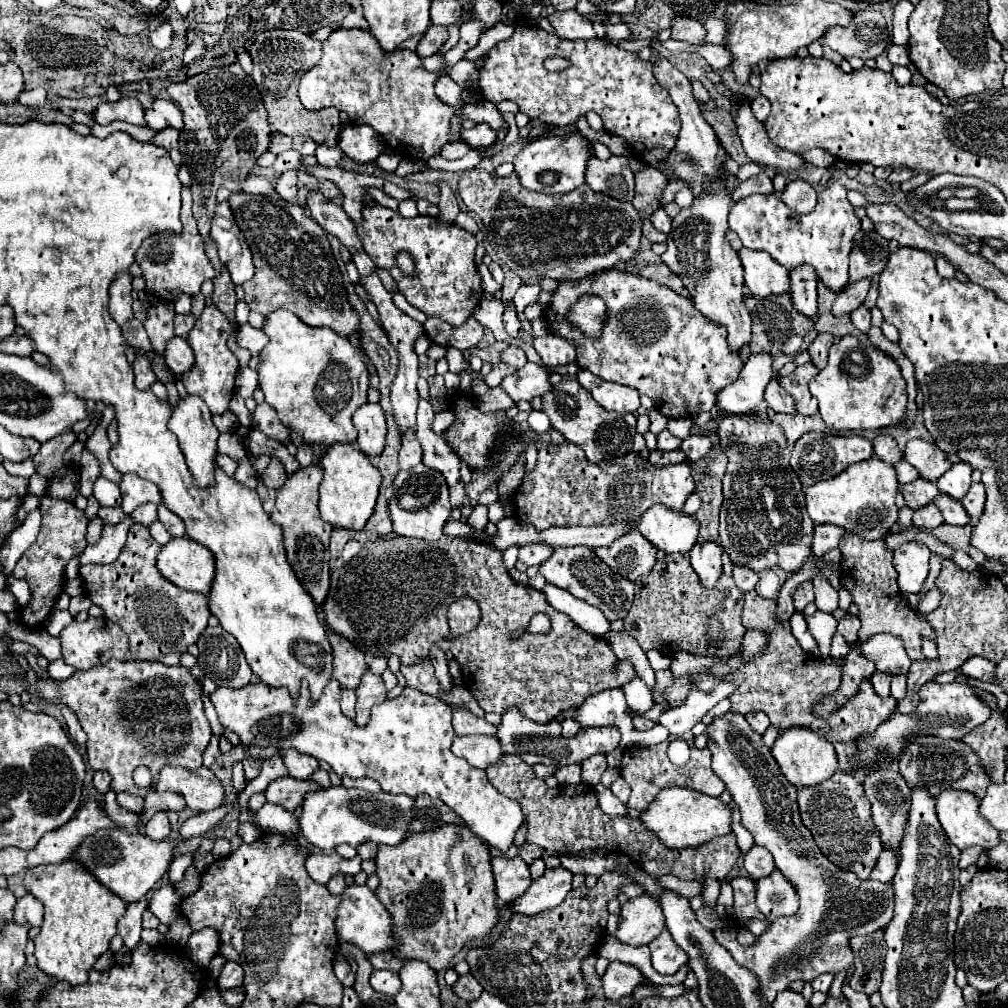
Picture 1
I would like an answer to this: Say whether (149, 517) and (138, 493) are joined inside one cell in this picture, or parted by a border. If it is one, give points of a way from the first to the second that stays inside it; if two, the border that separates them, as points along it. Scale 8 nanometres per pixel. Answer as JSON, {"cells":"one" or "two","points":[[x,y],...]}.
{"cells":"two","points":[[131,516],[133,514],[133,511],[135,511],[137,507],[140,507],[145,503],[154,503],[158,506]]}

